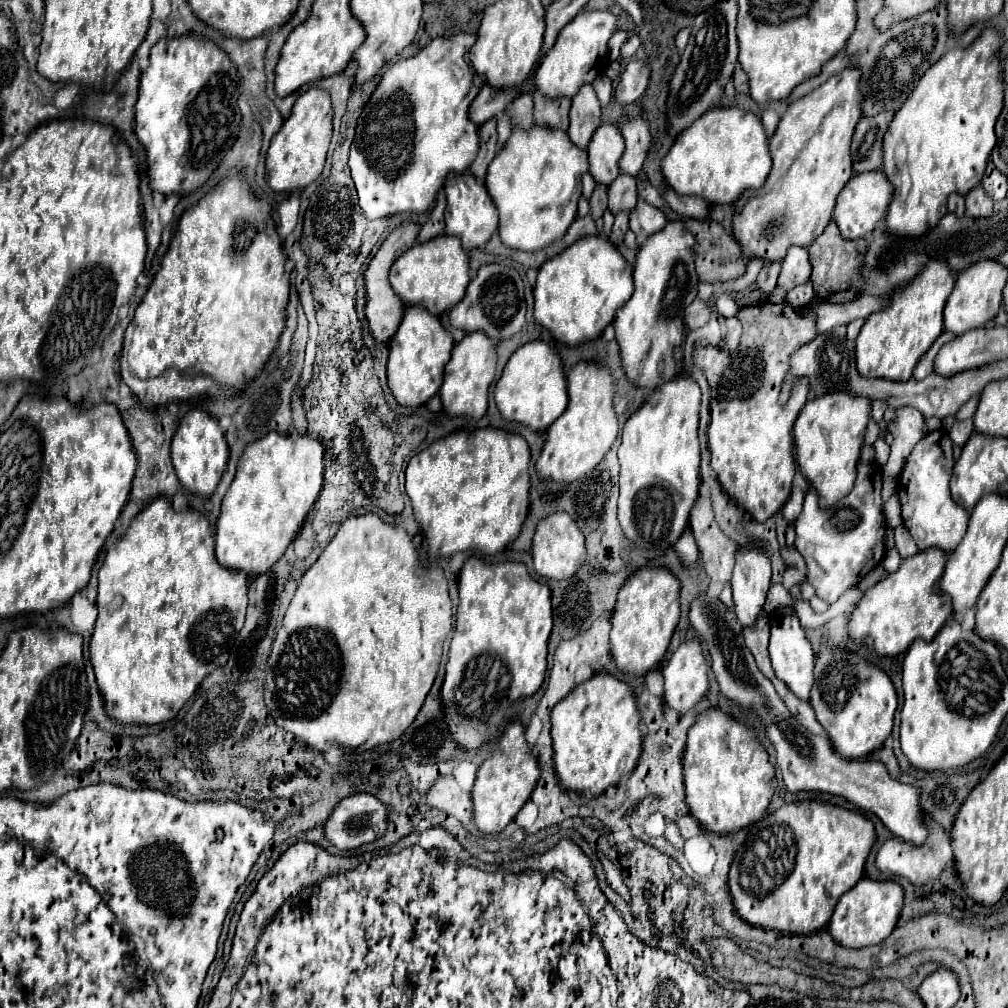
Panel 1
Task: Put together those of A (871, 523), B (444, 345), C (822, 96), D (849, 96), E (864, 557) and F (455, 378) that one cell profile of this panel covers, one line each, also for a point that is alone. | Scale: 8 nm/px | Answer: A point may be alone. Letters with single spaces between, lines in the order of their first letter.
A E
B
C D
F

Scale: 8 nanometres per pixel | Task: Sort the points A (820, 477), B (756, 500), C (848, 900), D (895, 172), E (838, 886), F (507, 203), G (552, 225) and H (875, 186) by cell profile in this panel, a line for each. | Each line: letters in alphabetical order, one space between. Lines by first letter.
A
B
C
D
E
F G
H

